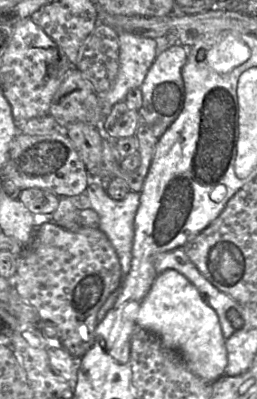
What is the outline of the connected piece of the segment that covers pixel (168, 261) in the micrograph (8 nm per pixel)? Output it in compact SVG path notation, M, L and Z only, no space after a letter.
M183 248L160 253L154 261L156 273L162 273L167 269L173 269L185 276L200 292L205 301L211 301L215 292L211 284L195 267L186 255Z

